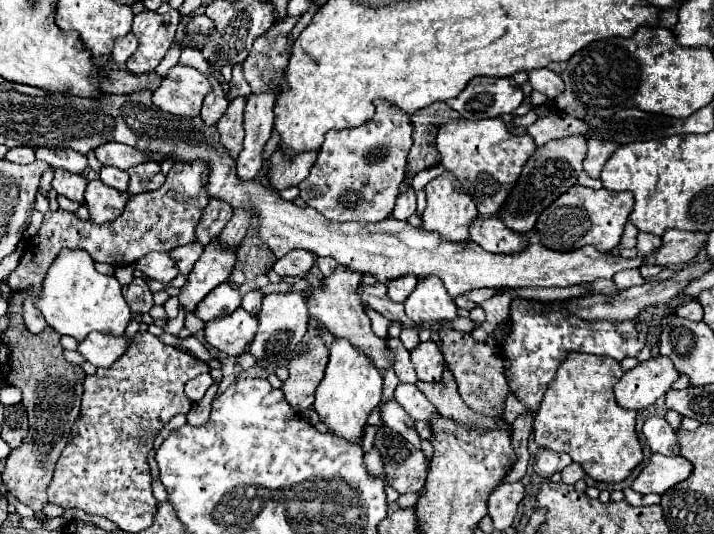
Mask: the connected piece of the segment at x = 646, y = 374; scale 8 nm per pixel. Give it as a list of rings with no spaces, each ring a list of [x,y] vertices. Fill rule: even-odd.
[[[667,356],[649,358],[625,372],[615,384],[615,398],[623,408],[641,410],[663,396],[677,378],[679,372]]]

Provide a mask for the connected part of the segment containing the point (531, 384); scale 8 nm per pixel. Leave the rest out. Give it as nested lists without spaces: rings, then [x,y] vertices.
[[[513,300],[511,304],[511,322],[513,322],[513,330],[511,334],[505,338],[505,342],[501,344],[501,352],[505,356],[505,368],[507,368],[507,380],[511,390],[517,394],[517,398],[529,408],[529,410],[537,410],[541,404],[541,398],[547,390],[549,380],[553,380],[559,362],[563,360],[563,356],[567,352],[595,352],[599,356],[611,356],[615,360],[623,360],[627,356],[637,356],[639,350],[643,348],[645,342],[645,332],[641,326],[639,328],[639,338],[631,340],[631,338],[623,338],[615,324],[611,320],[581,320],[577,316],[567,314],[567,310],[563,308],[561,302],[551,302],[549,306],[551,310],[547,314],[541,312],[541,304],[539,302],[531,302],[531,300]]]

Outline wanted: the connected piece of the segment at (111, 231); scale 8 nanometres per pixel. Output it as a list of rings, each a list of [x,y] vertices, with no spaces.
[[[173,164],[159,190],[131,196],[123,214],[113,222],[97,226],[89,220],[79,220],[75,214],[61,208],[57,212],[47,212],[39,232],[27,240],[19,266],[7,278],[11,292],[31,286],[37,300],[43,290],[43,278],[63,248],[83,248],[95,262],[127,266],[149,252],[171,252],[177,246],[193,242],[193,228],[209,202],[207,196],[203,196],[203,184],[207,184],[207,168],[203,168],[203,164]]]

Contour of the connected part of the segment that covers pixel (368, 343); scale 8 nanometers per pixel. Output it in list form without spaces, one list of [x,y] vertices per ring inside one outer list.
[[[337,266],[335,274],[327,278],[327,288],[323,288],[323,292],[311,292],[305,298],[305,304],[311,318],[317,318],[335,338],[349,340],[351,346],[355,346],[355,350],[371,358],[371,362],[379,372],[385,372],[391,368],[391,358],[387,354],[389,348],[381,338],[373,334],[369,316],[365,314],[363,304],[359,304],[359,296],[355,296],[355,288],[359,286],[359,282],[361,282],[361,276],[355,276],[355,272],[347,272],[347,268]]]

